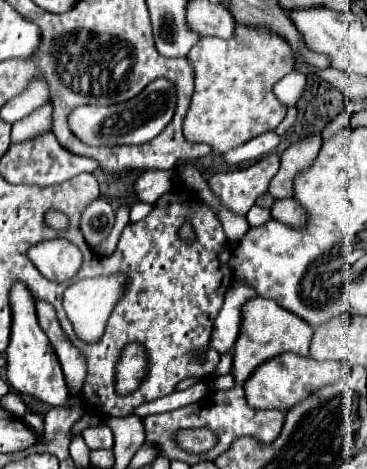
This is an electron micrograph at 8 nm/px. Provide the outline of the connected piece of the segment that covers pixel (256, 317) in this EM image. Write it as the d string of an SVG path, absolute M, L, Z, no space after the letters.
M262 297L248 299L242 305L240 335L234 345L234 377L236 377L236 381L244 383L250 377L250 373L258 367L258 363L264 363L266 359L270 359L270 355L280 355L284 351L308 355L312 335L314 335L314 331L306 321L302 321L298 315L278 307L274 299L262 299Z

